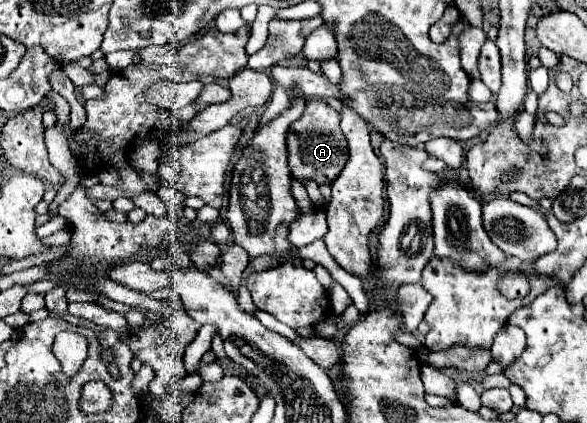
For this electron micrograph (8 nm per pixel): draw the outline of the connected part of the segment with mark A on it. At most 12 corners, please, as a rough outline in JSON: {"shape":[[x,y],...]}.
{"shape":[[321,98],[287,134],[295,180],[331,184],[349,160],[339,114]]}

